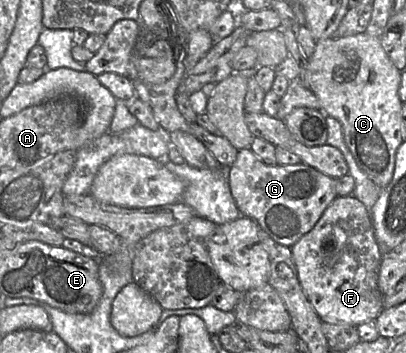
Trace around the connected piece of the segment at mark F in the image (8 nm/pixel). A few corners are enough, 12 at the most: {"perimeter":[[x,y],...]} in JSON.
{"perimeter":[[337,196],[290,249],[322,322],[383,309],[383,251],[362,202]]}

